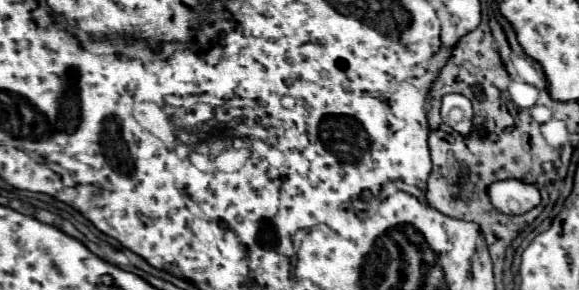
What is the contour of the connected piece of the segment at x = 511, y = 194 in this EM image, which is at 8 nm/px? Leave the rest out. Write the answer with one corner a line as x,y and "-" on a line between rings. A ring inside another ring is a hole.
517,179
493,183
488,194
493,207
507,215
521,215
539,205
539,189
535,185
519,183

